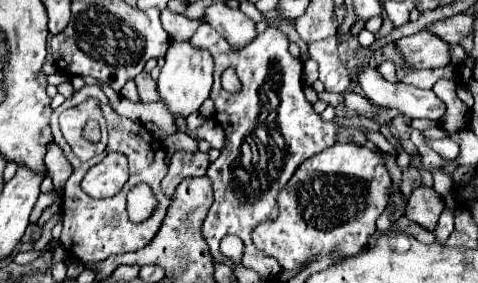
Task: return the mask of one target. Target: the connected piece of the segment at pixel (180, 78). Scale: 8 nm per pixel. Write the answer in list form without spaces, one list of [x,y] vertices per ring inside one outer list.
[[[173,41],[165,53],[165,63],[159,75],[159,95],[173,115],[187,117],[197,111],[201,103],[209,97],[213,85],[213,57],[207,49],[197,49],[189,41]]]

